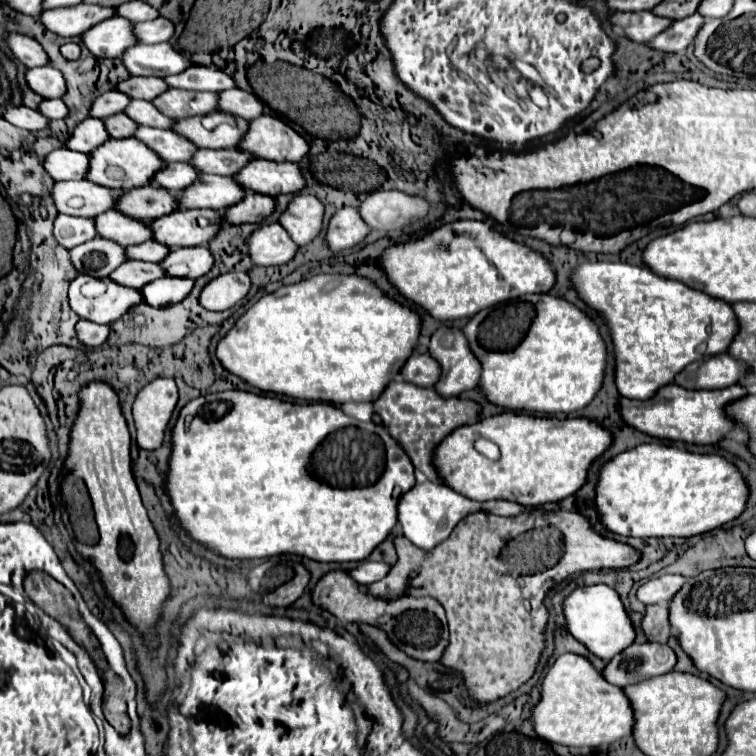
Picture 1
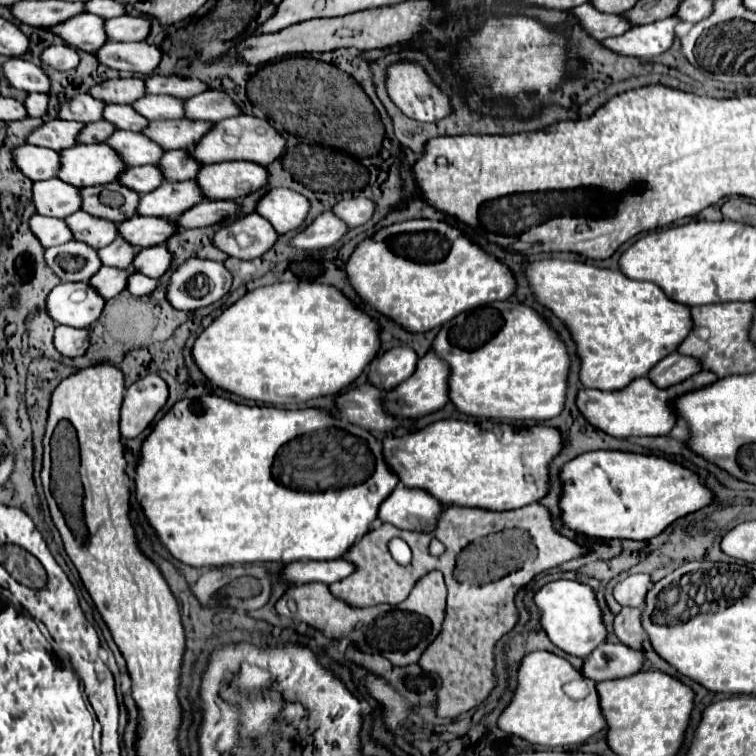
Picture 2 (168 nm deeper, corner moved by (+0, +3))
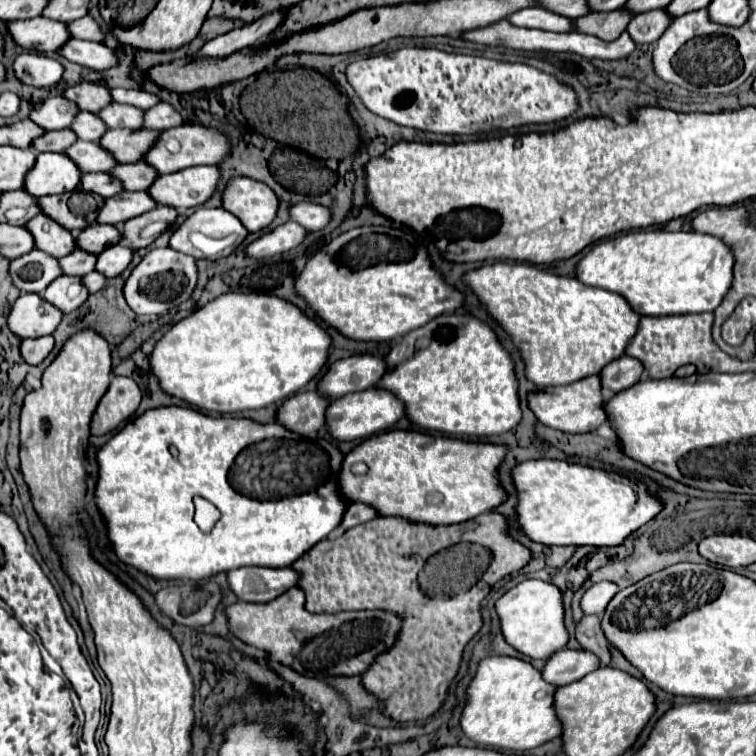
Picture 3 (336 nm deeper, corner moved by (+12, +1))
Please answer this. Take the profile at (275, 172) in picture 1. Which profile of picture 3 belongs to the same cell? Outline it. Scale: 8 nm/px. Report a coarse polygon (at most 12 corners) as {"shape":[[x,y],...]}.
{"shape":[[188,167],[156,177],[148,195],[178,211],[210,199],[220,171]]}

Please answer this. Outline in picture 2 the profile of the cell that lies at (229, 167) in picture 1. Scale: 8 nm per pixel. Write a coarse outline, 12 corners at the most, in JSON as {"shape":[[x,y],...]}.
{"shape":[[168,151],[160,169],[166,179],[194,179],[200,163],[188,151]]}

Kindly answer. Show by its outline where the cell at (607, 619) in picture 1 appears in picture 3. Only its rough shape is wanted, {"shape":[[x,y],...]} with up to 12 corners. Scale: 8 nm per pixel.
{"shape":[[526,579],[494,607],[504,641],[530,659],[566,647],[562,593]]}

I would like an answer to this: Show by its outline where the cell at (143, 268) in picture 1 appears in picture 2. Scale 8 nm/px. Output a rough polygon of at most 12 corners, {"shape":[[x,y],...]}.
{"shape":[[102,267],[90,285],[106,299],[122,293],[136,269]]}

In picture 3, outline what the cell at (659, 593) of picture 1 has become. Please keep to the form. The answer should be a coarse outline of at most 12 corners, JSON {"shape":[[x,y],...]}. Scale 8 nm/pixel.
{"shape":[[596,583],[580,599],[584,615],[602,615],[618,587]]}

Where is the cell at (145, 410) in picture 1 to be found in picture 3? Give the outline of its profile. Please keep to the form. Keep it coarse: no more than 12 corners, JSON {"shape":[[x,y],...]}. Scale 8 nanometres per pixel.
{"shape":[[114,377],[92,415],[90,433],[106,435],[136,411],[140,387]]}

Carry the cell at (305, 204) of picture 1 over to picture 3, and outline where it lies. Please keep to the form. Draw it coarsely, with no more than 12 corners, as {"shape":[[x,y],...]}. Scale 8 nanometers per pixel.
{"shape":[[234,177],[222,209],[250,233],[276,217],[278,199],[262,181]]}

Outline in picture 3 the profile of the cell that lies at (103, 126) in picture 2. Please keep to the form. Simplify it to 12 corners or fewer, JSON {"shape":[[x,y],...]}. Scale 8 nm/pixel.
{"shape":[[68,129],[46,131],[32,141],[32,151],[62,153],[76,135]]}

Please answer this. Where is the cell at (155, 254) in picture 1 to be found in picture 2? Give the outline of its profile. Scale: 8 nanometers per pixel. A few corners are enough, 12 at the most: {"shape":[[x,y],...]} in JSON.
{"shape":[[122,237],[98,249],[100,261],[128,269],[140,249]]}

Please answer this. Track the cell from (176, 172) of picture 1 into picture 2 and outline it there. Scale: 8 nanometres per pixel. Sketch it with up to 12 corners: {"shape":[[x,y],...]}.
{"shape":[[158,165],[128,167],[122,185],[140,195],[158,189],[164,173]]}

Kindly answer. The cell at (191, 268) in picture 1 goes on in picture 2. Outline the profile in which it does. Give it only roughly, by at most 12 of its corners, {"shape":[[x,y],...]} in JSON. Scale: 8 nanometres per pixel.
{"shape":[[166,245],[140,249],[132,265],[148,277],[172,267]]}

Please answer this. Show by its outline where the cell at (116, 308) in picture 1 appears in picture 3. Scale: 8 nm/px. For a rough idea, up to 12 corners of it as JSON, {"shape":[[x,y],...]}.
{"shape":[[20,295],[8,329],[18,339],[50,335],[62,315],[40,295]]}

